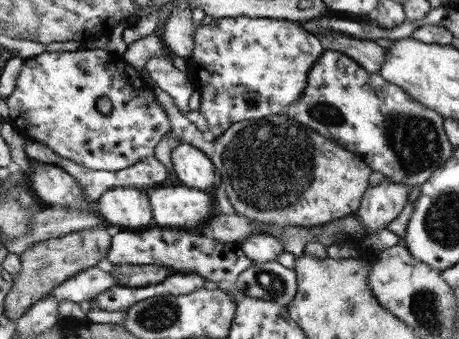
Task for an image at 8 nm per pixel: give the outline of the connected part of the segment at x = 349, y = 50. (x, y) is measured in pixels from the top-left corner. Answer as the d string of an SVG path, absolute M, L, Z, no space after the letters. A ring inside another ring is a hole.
M324 32L319 34L318 38L325 50L344 53L370 72L380 72L386 50L375 41L356 39L336 32Z

